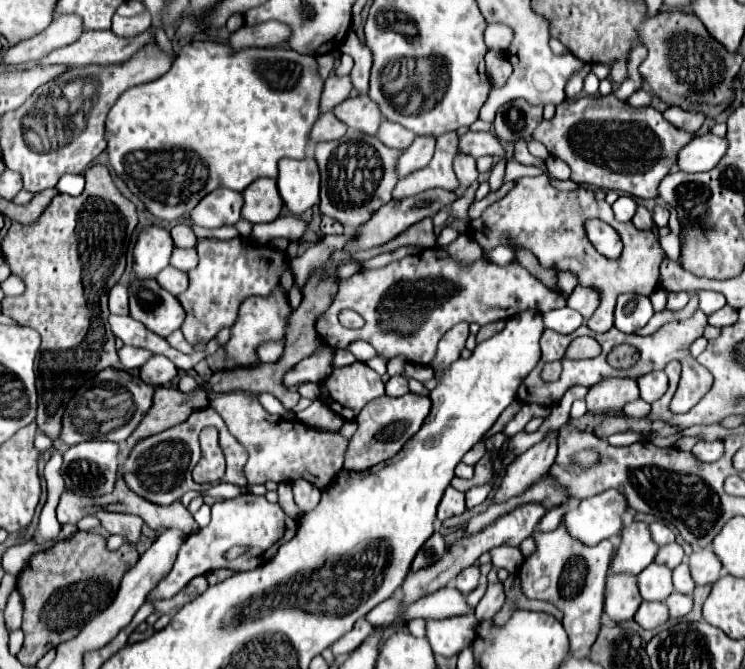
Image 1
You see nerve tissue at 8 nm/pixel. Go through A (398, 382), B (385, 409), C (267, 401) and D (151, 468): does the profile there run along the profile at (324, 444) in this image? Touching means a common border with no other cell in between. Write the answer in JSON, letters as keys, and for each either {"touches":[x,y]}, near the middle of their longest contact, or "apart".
{"A":"apart","B":{"touches":[345,454]},"C":{"touches":[268,411]},"D":{"touches":[217,413]}}

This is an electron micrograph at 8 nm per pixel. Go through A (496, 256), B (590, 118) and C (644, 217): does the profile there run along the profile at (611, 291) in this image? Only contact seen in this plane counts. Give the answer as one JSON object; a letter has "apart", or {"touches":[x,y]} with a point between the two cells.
{"A":{"touches":[497,245]},"B":{"touches":[588,185]},"C":{"touches":[638,228]}}

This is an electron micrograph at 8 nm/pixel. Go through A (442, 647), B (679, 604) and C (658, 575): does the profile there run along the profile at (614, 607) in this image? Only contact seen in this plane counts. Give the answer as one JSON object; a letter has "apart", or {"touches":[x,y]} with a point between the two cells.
{"A":"apart","B":"apart","C":{"touches":[638,590]}}

